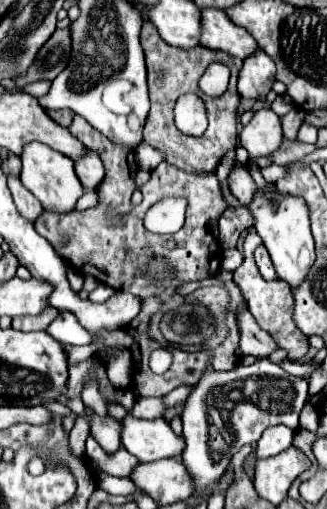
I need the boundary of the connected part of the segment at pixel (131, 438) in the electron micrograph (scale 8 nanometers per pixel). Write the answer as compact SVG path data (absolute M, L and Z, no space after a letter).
M128 414L122 424L122 446L140 462L174 458L186 448L184 438L176 436L164 418L138 420Z

